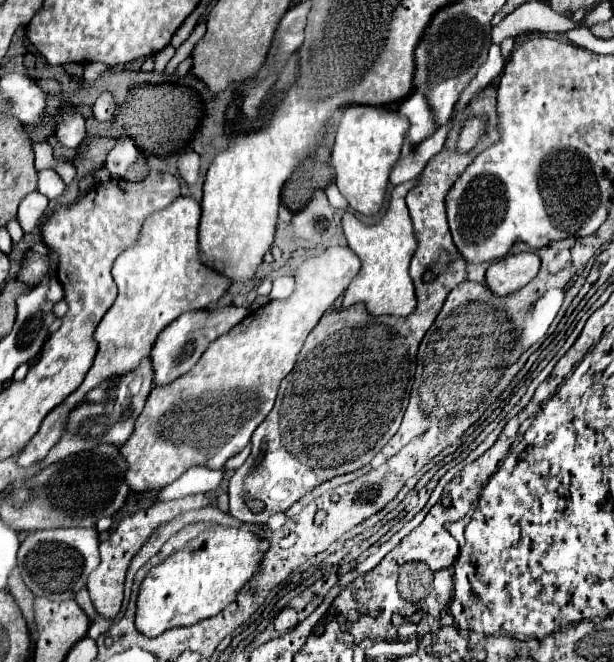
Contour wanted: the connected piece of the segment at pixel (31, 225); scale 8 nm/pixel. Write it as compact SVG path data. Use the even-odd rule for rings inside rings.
M34 190L26 198L22 198L22 202L18 206L18 222L24 232L32 232L38 226L40 218L46 212L46 206L48 206L48 198L44 194L40 194L38 190Z

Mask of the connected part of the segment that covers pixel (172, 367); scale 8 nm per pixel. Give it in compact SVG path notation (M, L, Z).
M224 306L218 310L192 310L182 314L180 318L176 318L172 324L168 324L156 338L152 352L150 352L150 360L152 360L152 370L154 370L154 384L156 386L166 386L170 382L174 382L176 378L180 378L182 374L186 374L198 360L200 356L206 352L206 348L220 338L222 334L226 334L230 328L234 328L240 320L244 320L248 316L248 308L238 308L238 306Z

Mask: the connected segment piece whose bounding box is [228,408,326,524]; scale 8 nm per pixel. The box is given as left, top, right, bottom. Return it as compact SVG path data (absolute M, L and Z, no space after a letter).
M278 408L266 416L266 420L252 434L252 454L248 460L234 472L228 486L230 496L230 514L242 522L266 524L268 518L276 512L286 512L294 502L298 502L306 492L316 488L322 480L322 468L306 468L298 464L286 448L282 448L282 436L278 436Z

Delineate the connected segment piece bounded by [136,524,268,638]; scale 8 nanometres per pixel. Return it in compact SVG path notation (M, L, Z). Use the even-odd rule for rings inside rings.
M212 524L146 574L136 600L136 630L154 638L170 628L192 626L222 612L236 600L262 562L266 554L266 550L262 550L264 544L268 544L268 540L258 540L254 532Z

